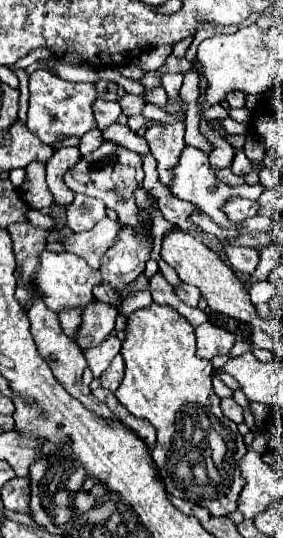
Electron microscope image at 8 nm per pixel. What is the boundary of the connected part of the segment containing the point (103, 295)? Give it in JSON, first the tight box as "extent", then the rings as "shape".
{"extent":[92,284,120,306],"shape":[[[100,284],[100,286],[96,286],[96,288],[92,290],[92,294],[94,294],[94,298],[96,298],[96,300],[114,302],[116,306],[120,304],[120,298],[114,298],[114,292],[112,292],[112,290],[110,290],[110,286],[106,286],[106,284]]]}

